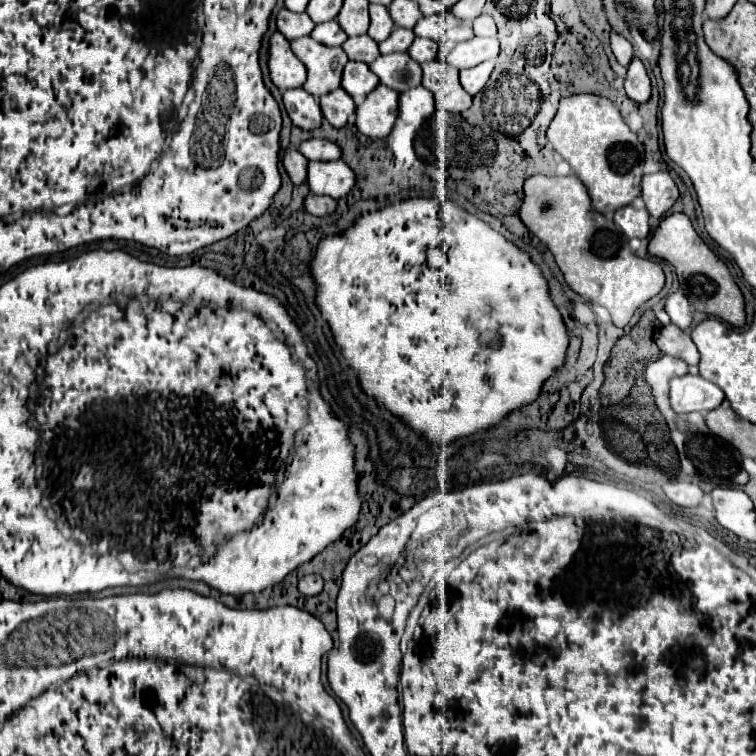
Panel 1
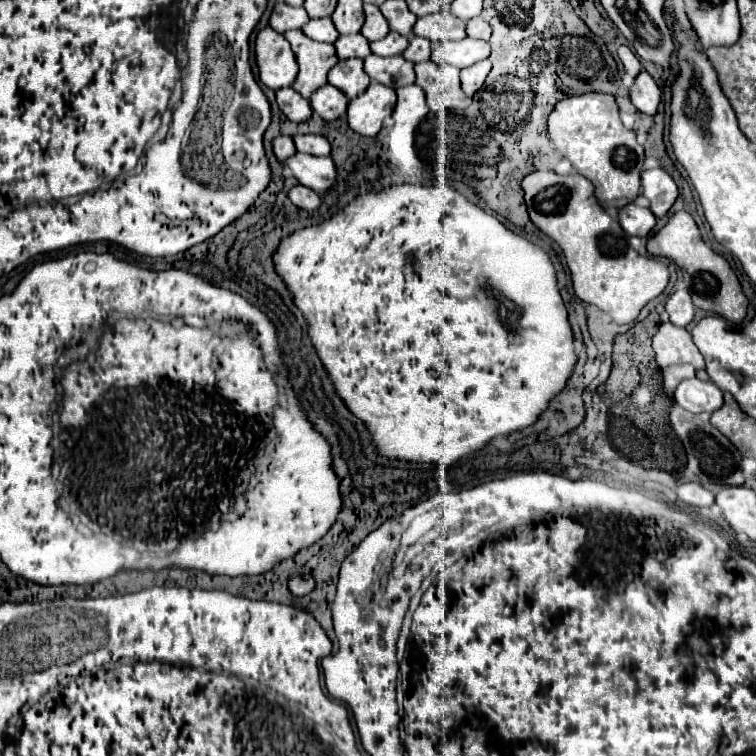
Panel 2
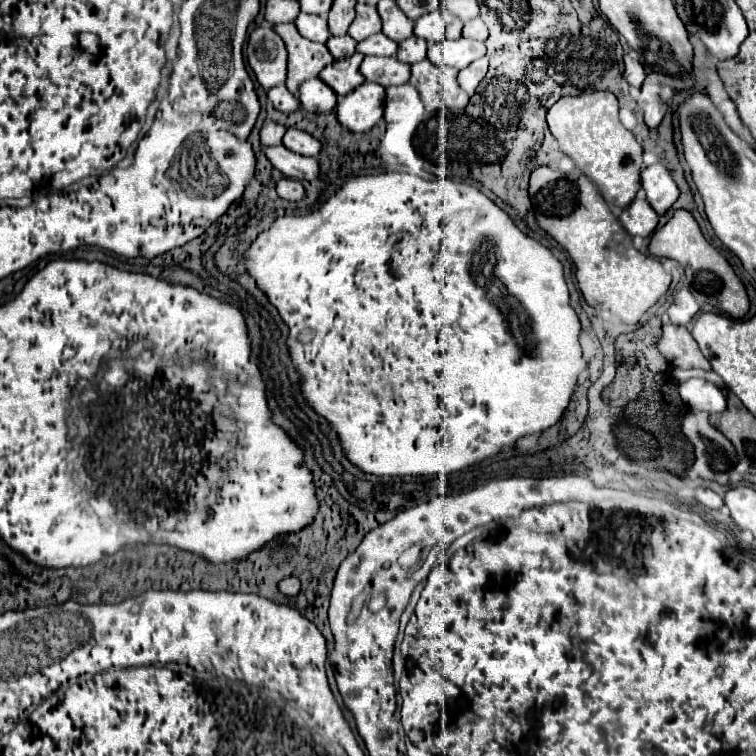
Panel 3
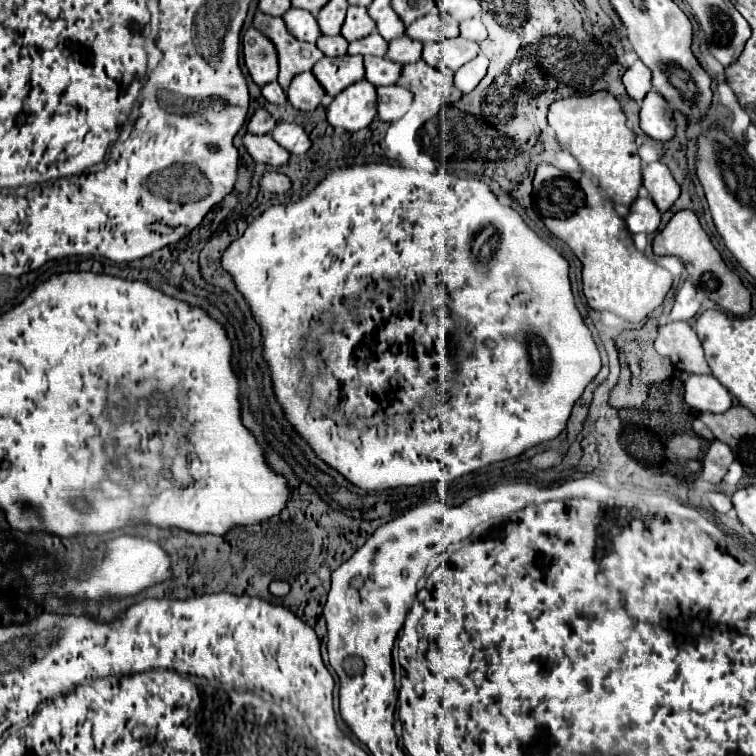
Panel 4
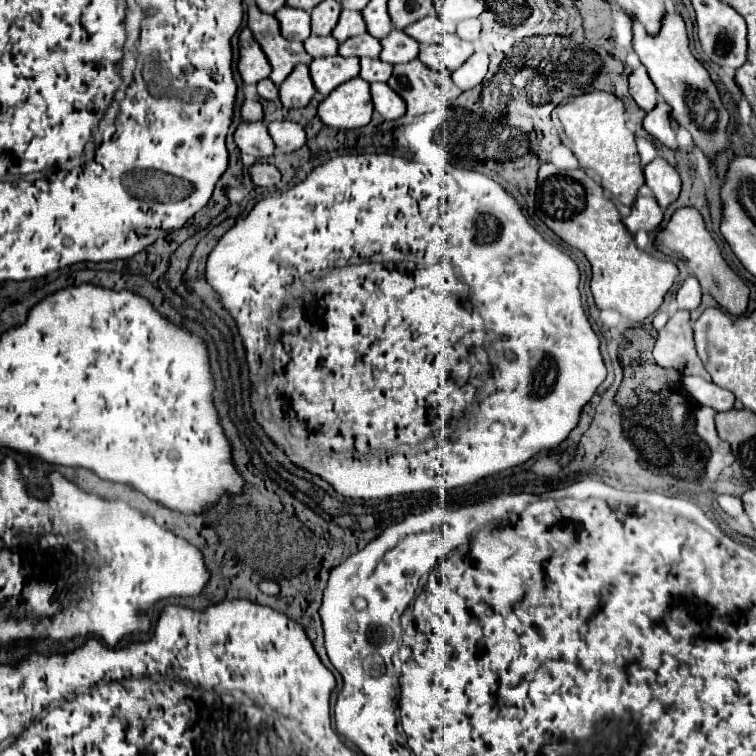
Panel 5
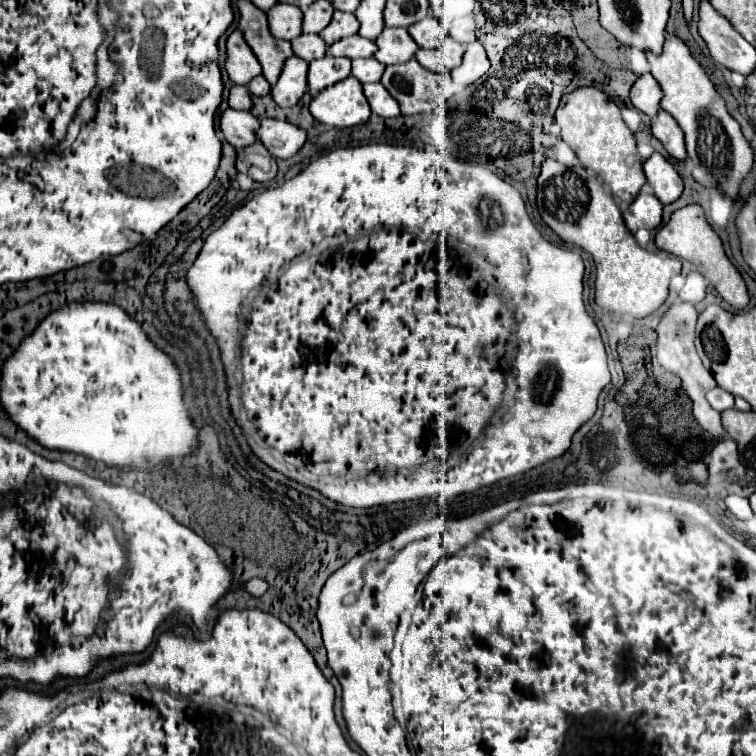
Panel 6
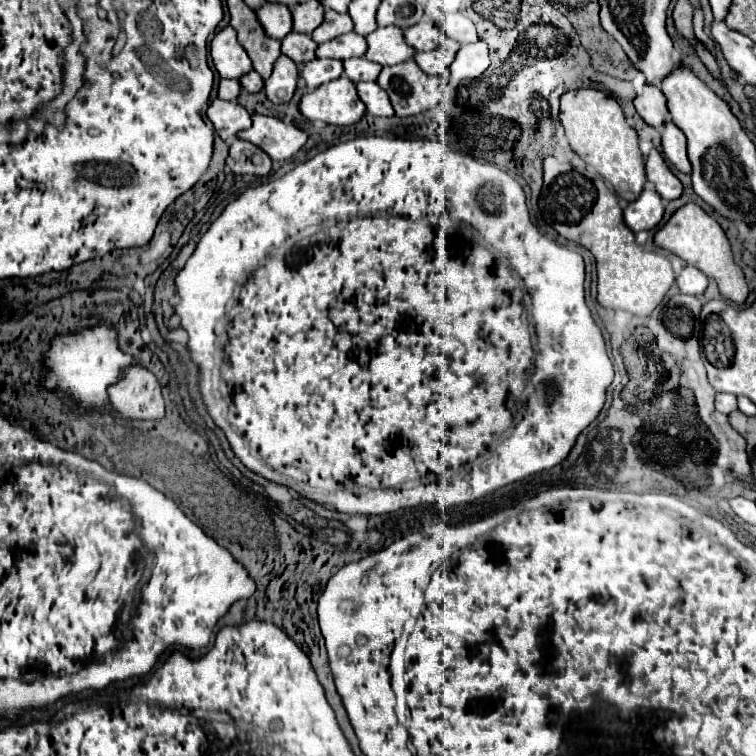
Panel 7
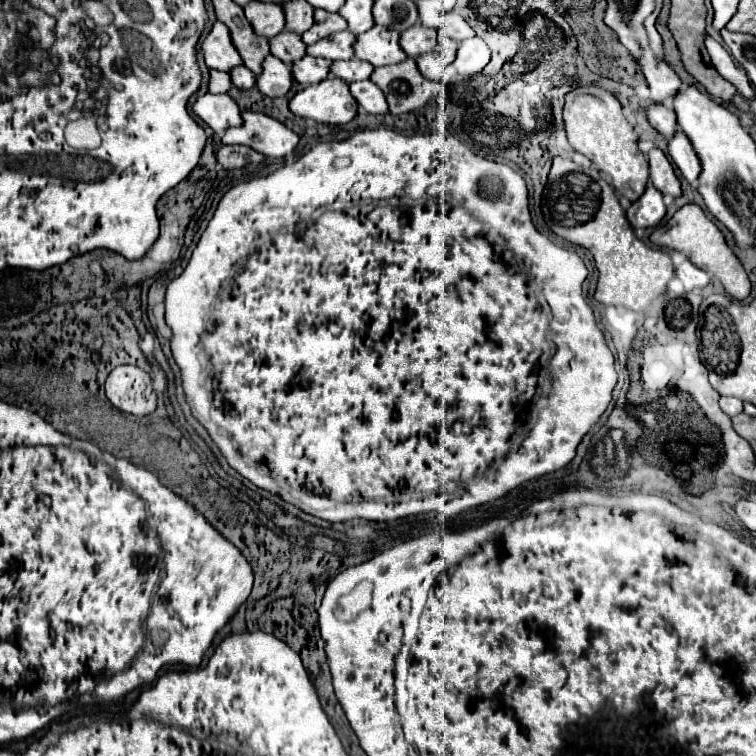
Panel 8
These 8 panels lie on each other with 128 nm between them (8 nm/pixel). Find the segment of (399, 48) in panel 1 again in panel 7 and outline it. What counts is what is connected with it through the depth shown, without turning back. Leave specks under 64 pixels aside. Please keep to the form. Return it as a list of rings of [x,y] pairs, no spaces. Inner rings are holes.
[[[348,32],[342,34],[338,38],[332,38],[324,44],[320,44],[316,48],[316,56],[318,58],[338,58],[338,60],[346,60],[352,56],[364,56],[364,38],[358,36],[356,32]]]

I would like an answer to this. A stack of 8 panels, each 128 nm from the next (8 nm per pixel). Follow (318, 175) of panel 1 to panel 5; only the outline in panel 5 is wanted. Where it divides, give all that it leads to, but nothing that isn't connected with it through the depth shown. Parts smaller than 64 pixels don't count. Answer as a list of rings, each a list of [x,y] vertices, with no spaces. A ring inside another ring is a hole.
[[[242,120],[234,132],[234,142],[240,148],[242,154],[248,154],[252,158],[268,158],[274,152],[272,138],[268,136],[268,130],[264,122],[246,122]]]

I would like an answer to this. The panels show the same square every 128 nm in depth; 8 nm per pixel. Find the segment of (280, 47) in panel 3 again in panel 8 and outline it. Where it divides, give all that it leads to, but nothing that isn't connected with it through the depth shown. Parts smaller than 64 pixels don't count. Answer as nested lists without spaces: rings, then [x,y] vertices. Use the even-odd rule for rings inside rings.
[[[214,22],[212,30],[202,42],[202,56],[208,68],[230,72],[234,66],[240,66],[240,54],[232,48],[232,40],[228,36],[228,28],[224,24]]]

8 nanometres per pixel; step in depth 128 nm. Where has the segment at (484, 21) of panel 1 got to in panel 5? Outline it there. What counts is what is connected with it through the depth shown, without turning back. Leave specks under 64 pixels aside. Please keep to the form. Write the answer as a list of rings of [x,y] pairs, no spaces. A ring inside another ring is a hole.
[[[470,18],[470,20],[462,20],[456,28],[456,34],[462,38],[462,40],[468,40],[468,42],[474,42],[478,36],[480,36],[480,20],[478,18]]]

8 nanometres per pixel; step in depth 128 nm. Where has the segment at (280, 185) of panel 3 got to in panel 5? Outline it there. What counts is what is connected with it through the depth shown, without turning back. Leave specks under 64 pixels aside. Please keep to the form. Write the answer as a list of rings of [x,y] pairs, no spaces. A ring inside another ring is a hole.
[[[256,162],[250,166],[250,178],[256,186],[264,188],[276,188],[280,184],[280,172],[276,166],[266,164],[266,162]]]

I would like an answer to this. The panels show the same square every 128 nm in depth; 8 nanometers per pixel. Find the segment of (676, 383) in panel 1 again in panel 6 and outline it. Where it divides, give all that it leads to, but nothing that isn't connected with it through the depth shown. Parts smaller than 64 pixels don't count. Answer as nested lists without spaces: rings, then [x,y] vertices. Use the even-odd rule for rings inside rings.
[[[714,388],[712,392],[708,392],[706,398],[708,398],[710,406],[714,410],[718,410],[718,412],[724,412],[728,408],[734,408],[734,396],[728,394],[728,392],[724,392],[722,388]]]

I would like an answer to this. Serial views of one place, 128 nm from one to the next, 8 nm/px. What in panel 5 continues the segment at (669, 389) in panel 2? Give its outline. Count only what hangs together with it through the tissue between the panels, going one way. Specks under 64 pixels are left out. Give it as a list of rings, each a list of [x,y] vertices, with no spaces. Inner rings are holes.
[[[678,310],[670,316],[666,326],[658,332],[654,344],[654,360],[662,368],[674,368],[684,376],[708,378],[692,338],[692,322],[688,310]]]

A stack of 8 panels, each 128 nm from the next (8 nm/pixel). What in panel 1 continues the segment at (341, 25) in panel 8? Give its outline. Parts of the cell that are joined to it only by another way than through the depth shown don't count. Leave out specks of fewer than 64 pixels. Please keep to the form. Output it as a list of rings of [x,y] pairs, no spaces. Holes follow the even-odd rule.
[[[370,6],[370,28],[368,28],[368,36],[376,42],[382,42],[390,36],[392,32],[392,18],[388,16],[388,8],[386,6]]]

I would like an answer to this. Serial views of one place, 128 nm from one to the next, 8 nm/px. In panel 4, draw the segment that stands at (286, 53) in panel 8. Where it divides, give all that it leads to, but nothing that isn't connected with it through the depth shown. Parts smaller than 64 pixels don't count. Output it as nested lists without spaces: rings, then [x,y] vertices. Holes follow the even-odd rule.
[[[320,36],[316,46],[324,52],[324,56],[344,56],[348,42],[342,36]]]

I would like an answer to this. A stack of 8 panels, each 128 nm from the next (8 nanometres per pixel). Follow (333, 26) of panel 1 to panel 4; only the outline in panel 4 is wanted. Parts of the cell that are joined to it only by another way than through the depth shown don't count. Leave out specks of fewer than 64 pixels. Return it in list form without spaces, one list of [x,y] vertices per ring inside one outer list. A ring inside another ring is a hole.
[[[290,8],[288,12],[284,12],[282,20],[286,22],[288,32],[304,42],[316,42],[320,38],[320,28],[316,24],[316,18],[308,12],[308,10],[300,10],[300,8]]]

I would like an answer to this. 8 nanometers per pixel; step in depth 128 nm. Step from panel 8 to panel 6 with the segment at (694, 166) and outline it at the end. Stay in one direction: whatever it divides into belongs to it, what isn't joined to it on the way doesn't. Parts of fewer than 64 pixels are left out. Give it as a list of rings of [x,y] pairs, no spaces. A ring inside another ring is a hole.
[[[660,110],[656,120],[652,122],[652,134],[664,144],[666,152],[676,160],[686,160],[686,144],[684,144],[684,132],[676,124],[676,120]]]

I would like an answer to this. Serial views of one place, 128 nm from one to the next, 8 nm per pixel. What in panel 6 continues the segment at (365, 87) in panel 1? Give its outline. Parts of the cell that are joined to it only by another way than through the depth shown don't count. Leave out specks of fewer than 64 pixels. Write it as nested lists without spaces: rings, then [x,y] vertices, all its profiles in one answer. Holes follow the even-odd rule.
[[[324,56],[310,62],[308,70],[308,92],[314,96],[322,88],[328,88],[350,76],[350,60],[348,58],[332,58]]]

